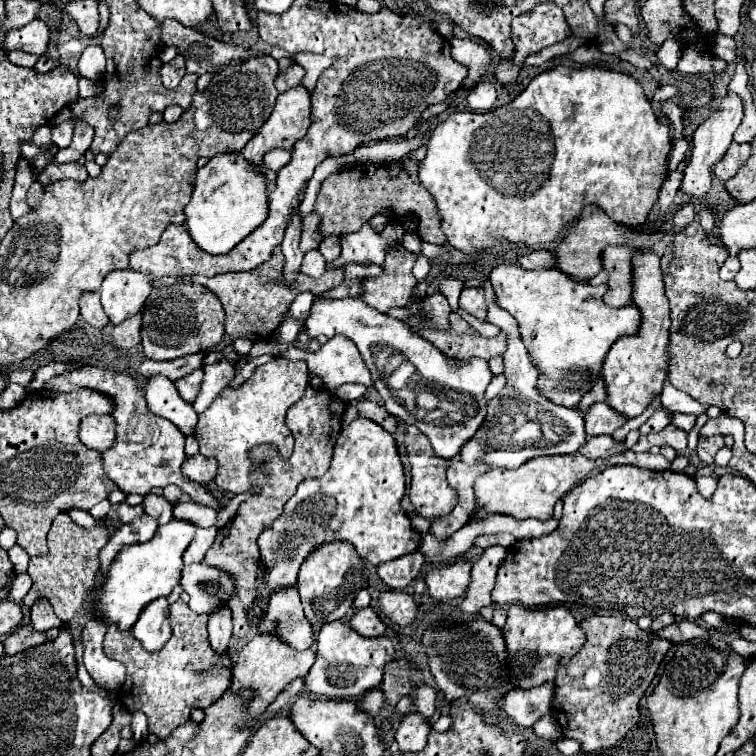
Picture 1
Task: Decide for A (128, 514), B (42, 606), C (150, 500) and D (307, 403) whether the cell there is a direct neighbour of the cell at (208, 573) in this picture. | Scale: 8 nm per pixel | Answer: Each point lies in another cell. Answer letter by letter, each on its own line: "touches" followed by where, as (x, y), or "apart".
A: apart
B: apart
C: apart
D: touches (225, 573)

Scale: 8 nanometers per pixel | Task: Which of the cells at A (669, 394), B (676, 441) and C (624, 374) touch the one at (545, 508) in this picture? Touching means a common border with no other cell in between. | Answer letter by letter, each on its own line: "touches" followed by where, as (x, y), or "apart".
A: apart
B: touches (638, 452)
C: apart

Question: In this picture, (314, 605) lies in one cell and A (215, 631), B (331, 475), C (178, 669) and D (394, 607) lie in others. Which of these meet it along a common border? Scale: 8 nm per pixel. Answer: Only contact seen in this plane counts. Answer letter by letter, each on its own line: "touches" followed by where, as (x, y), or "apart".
A: apart
B: touches (322, 545)
C: apart
D: apart

